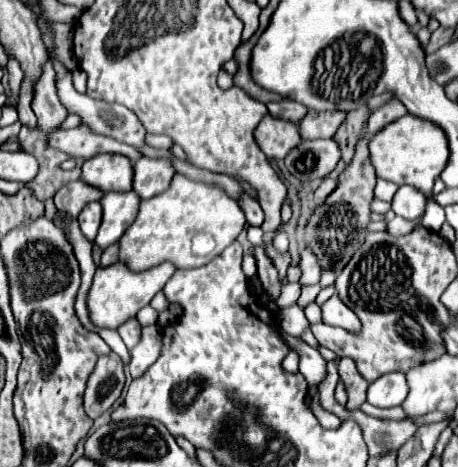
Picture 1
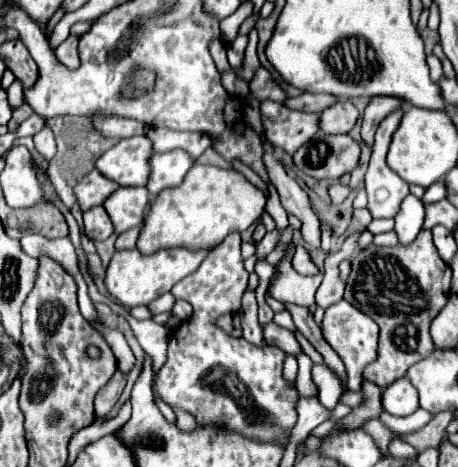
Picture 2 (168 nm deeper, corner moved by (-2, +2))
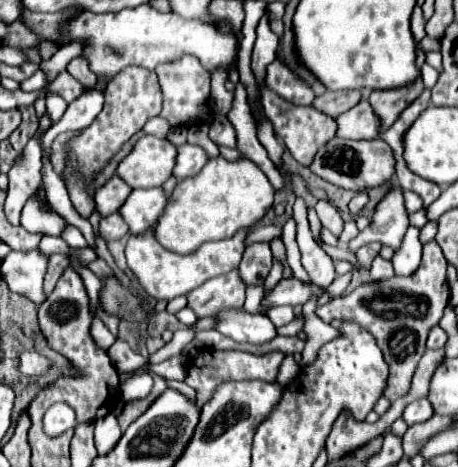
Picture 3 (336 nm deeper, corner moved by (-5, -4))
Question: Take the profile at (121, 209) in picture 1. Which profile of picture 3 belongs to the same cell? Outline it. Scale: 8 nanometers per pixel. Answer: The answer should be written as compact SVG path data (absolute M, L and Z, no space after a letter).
M149 188L149 190L133 190L125 204L119 208L119 214L129 226L131 234L139 234L147 230L153 222L159 220L163 214L167 196L161 188Z

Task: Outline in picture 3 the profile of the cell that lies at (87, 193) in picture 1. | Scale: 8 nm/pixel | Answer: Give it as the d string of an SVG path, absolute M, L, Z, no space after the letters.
M113 176L109 178L101 188L95 190L93 200L95 200L95 208L101 216L109 216L113 212L117 212L121 208L121 204L125 202L125 198L129 196L131 188L125 186L125 182L121 182L121 178Z

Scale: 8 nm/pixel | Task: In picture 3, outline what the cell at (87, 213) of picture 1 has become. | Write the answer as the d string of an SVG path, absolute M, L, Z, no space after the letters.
M111 214L111 216L101 218L99 230L97 230L97 234L99 234L105 242L119 240L119 238L123 238L127 232L129 232L129 228L125 226L125 222L123 222L123 218L121 218L119 214Z

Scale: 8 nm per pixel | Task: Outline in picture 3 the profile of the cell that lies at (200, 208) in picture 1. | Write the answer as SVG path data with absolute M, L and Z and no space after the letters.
M221 156L213 158L197 176L175 186L155 228L155 238L165 250L191 254L205 242L231 238L241 228L255 226L273 206L273 196L269 180L249 158L239 158L237 162L227 162Z

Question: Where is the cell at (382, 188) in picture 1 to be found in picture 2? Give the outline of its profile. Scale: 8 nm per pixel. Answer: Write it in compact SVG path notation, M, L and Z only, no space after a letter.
M396 110L386 120L382 120L382 124L376 130L376 138L374 138L374 146L372 146L372 158L370 158L370 166L366 172L366 194L368 194L368 206L366 208L368 208L372 218L394 218L398 214L402 200L408 196L408 184L386 164L386 152L390 148L392 134L400 124L400 118L402 118L402 110Z

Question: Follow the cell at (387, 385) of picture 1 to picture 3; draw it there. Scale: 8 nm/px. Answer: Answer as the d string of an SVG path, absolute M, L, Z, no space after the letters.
M423 398L423 400L415 400L411 404L405 406L403 410L403 420L411 426L411 424L417 424L417 422L425 422L429 416L433 416L433 408L429 406L429 400Z

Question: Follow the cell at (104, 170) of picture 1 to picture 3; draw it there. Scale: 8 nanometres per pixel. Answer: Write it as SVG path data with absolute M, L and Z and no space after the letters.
M143 136L119 162L115 174L131 188L155 188L169 178L175 146L169 140Z

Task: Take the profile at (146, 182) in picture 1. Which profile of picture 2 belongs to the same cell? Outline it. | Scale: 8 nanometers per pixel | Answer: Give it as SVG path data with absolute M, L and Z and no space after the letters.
M176 148L176 150L168 150L168 152L158 152L152 156L152 174L150 174L150 180L148 180L148 192L150 196L158 196L164 188L174 188L178 186L186 172L194 166L194 158Z

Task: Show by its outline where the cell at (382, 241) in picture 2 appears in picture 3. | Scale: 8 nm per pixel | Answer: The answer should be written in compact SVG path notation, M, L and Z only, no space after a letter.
M377 254L377 258L371 264L371 280L381 280L381 278L391 278L393 276L393 266L389 260L381 258Z

